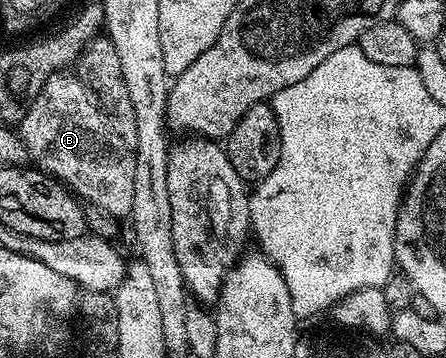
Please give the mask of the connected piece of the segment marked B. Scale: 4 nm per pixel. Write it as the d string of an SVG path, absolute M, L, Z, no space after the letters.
M55 75L46 80L44 98L46 105L31 104L26 113L26 130L21 130L22 140L29 143L29 158L41 172L51 175L69 187L83 202L95 205L110 217L129 218L132 211L132 190L136 187L136 167L131 146L121 141L113 129L98 122L100 109L90 96L90 90L77 76Z

